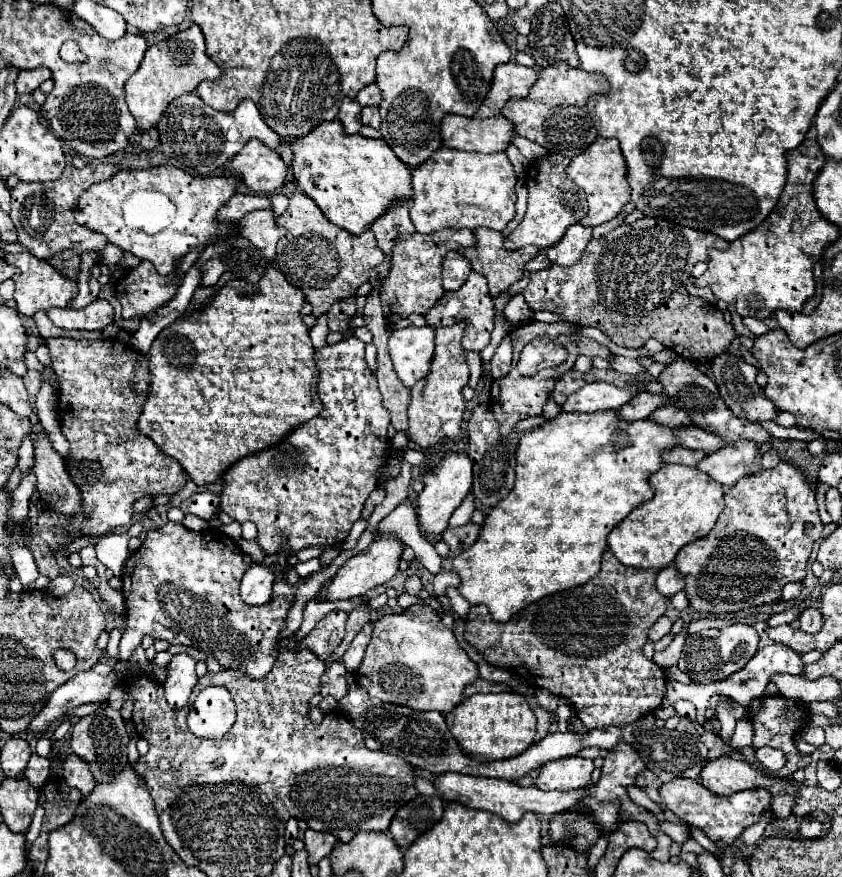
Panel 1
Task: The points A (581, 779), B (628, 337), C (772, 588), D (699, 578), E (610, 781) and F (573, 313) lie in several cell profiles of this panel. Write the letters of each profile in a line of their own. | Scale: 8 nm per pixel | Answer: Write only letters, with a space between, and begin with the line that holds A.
A
B F
C D
E

